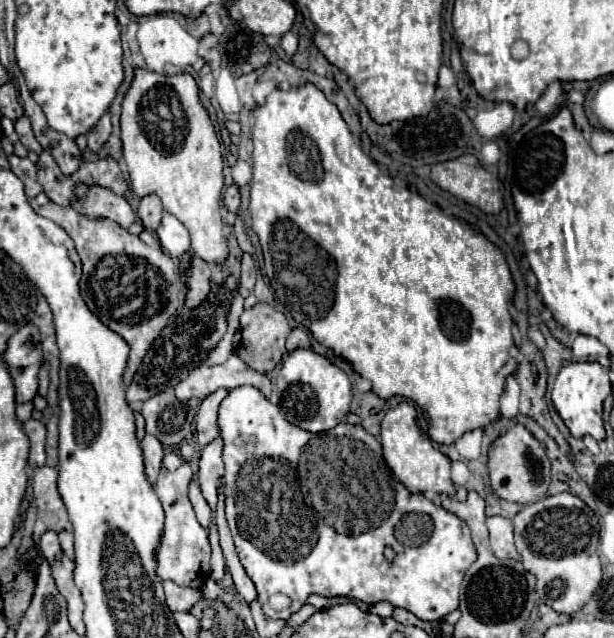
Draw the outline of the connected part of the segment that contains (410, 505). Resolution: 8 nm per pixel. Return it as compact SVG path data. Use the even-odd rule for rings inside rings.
M243 386L233 388L219 404L217 424L223 438L223 462L225 462L225 514L235 540L239 560L257 588L257 598L261 602L263 614L269 620L285 620L297 612L307 596L347 596L361 600L365 604L375 604L381 600L391 602L397 608L413 612L419 620L439 620L459 606L459 586L467 568L475 562L477 552L471 540L471 532L463 520L445 508L433 504L421 494L411 494L407 488L397 488L395 508L391 516L371 532L363 536L343 536L335 528L327 528L323 520L317 518L311 508L311 500L297 476L297 462L303 446L311 440L309 432L295 428L287 422L281 410L271 404L257 388ZM391 546L395 550L395 562L389 564L383 550ZM273 594L285 594L291 598L291 606L285 610L275 610L269 604Z

